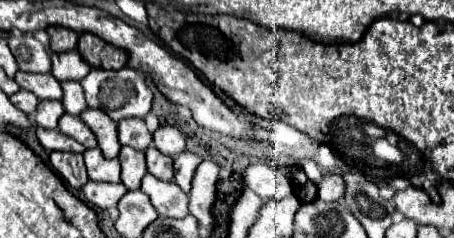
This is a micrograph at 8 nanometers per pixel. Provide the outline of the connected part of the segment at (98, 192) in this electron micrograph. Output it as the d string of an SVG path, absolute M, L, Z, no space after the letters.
M87 181L83 185L85 201L99 209L109 209L119 203L119 199L127 193L127 187L123 183L93 183Z

